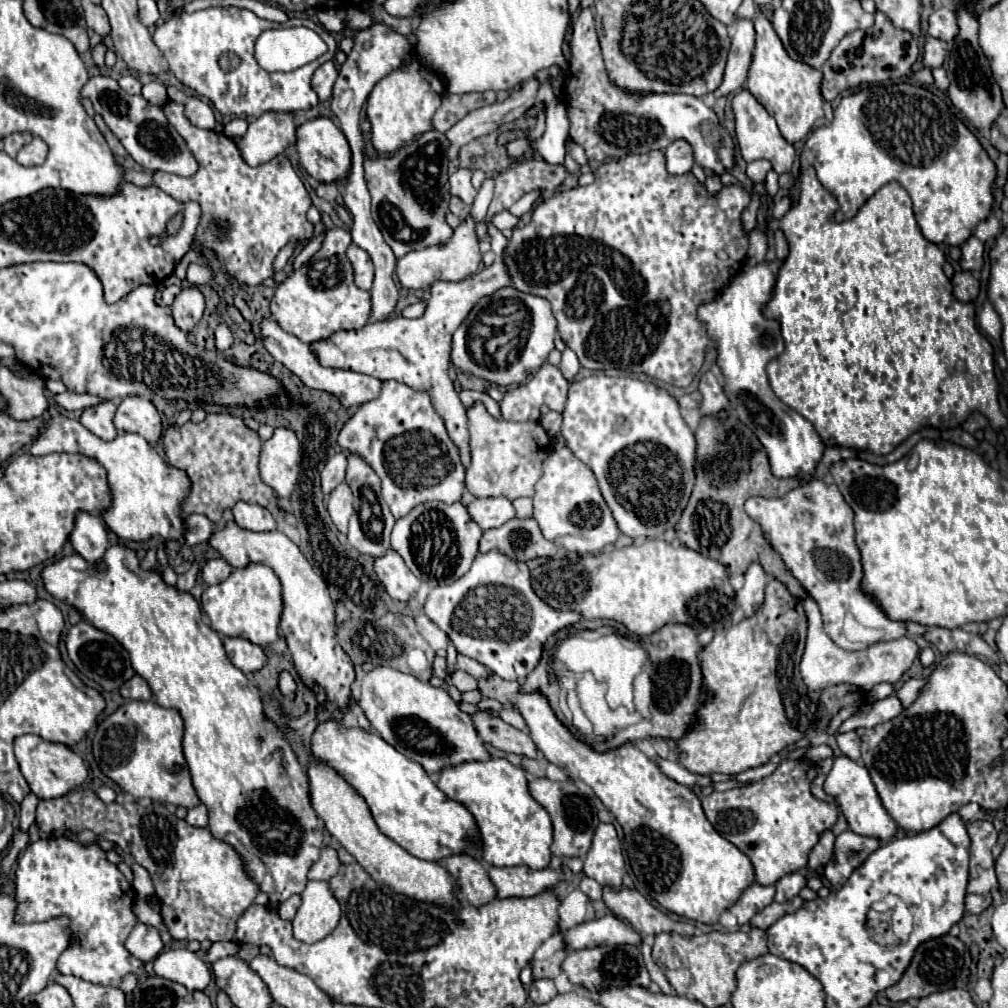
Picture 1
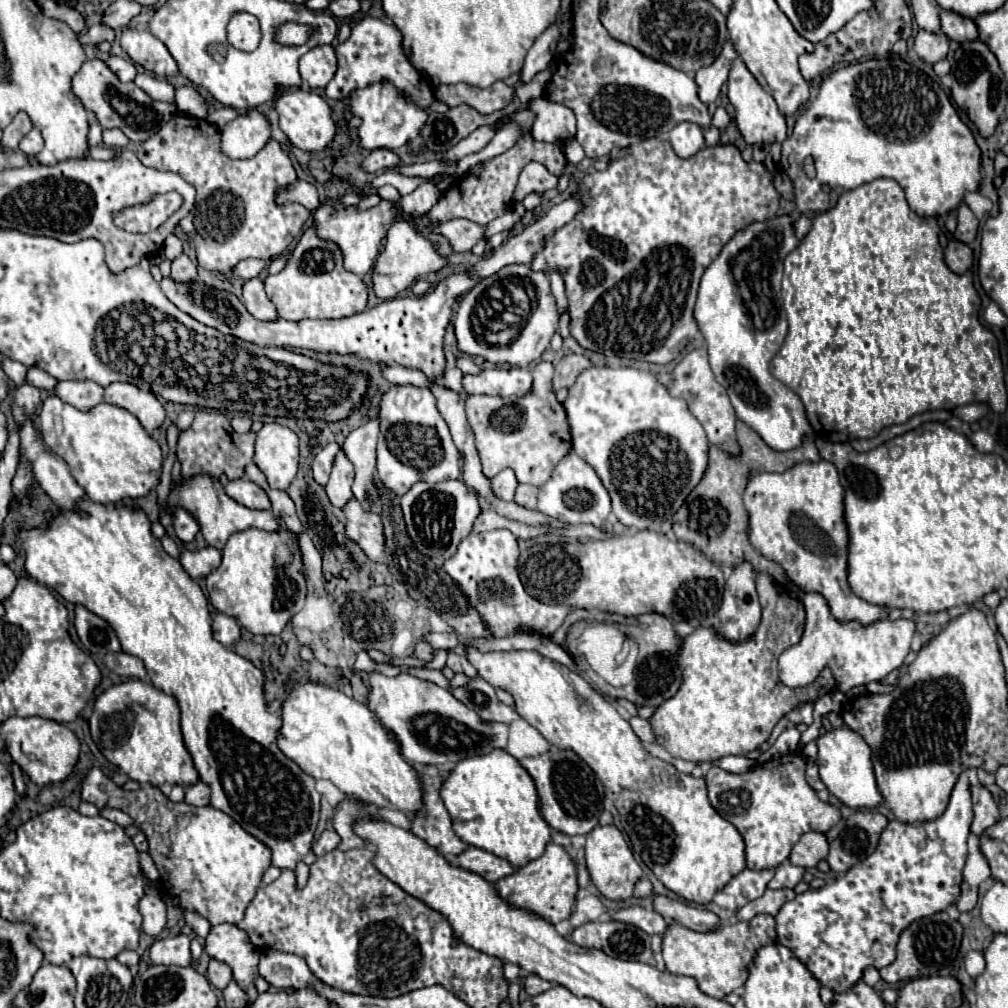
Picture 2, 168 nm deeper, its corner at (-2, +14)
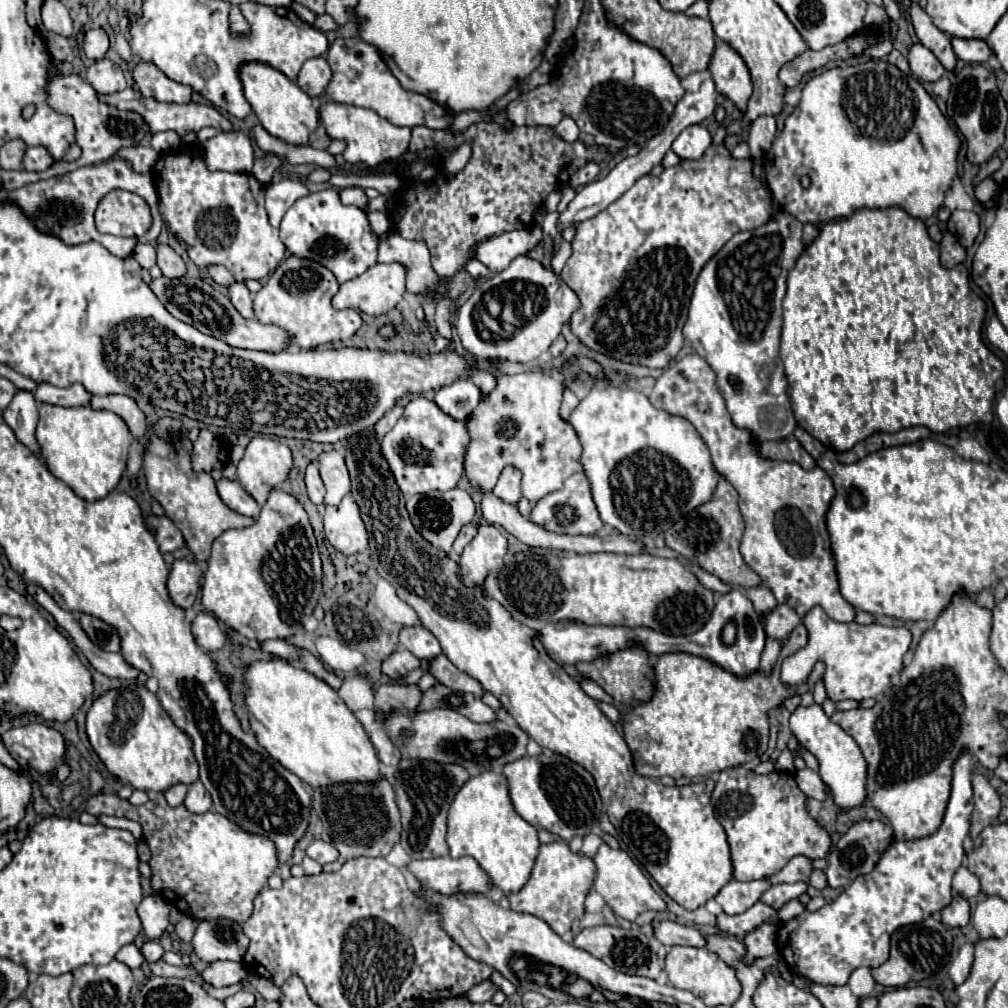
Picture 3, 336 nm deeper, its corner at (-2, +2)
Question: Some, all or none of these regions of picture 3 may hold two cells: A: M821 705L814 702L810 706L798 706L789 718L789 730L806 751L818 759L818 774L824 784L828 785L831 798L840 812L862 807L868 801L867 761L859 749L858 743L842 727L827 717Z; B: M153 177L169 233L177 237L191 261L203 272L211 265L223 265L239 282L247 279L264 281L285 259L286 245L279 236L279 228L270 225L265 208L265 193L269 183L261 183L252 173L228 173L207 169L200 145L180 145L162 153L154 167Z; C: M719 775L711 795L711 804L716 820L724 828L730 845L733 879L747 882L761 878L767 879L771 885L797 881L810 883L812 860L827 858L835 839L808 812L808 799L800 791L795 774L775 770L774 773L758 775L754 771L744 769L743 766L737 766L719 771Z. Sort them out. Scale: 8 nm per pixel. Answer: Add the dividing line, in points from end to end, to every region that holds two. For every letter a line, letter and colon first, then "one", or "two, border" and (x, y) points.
A: one
B: one
C: two, border (811, 860), (804, 854), (796, 854), (780, 870), (767, 879)

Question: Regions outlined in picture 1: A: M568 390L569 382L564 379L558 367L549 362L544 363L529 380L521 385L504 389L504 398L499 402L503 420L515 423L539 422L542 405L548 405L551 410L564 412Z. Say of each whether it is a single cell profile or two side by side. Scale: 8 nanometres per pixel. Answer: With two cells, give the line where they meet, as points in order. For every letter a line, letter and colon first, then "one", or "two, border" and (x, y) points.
A: one

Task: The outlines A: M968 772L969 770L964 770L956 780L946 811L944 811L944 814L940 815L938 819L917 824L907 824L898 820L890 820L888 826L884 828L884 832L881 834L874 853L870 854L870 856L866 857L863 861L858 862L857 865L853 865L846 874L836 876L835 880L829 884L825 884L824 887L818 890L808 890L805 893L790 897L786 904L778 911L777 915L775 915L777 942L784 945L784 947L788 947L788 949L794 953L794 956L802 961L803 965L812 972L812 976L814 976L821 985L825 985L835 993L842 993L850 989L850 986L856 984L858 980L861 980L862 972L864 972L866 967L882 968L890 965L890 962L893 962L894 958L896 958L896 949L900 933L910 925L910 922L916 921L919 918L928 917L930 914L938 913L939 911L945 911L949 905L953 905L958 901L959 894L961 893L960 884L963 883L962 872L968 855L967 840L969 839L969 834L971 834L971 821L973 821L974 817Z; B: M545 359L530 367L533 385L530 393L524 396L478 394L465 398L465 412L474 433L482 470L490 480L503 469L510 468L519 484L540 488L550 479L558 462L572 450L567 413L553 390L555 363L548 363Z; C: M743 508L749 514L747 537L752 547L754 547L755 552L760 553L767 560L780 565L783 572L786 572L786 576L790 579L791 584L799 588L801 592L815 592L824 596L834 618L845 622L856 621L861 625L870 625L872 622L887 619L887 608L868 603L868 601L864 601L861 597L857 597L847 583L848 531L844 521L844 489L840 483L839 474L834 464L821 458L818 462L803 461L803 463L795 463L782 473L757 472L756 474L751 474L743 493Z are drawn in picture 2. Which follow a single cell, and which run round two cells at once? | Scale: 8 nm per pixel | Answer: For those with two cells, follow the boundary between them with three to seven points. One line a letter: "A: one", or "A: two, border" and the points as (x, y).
A: one
B: one
C: one

